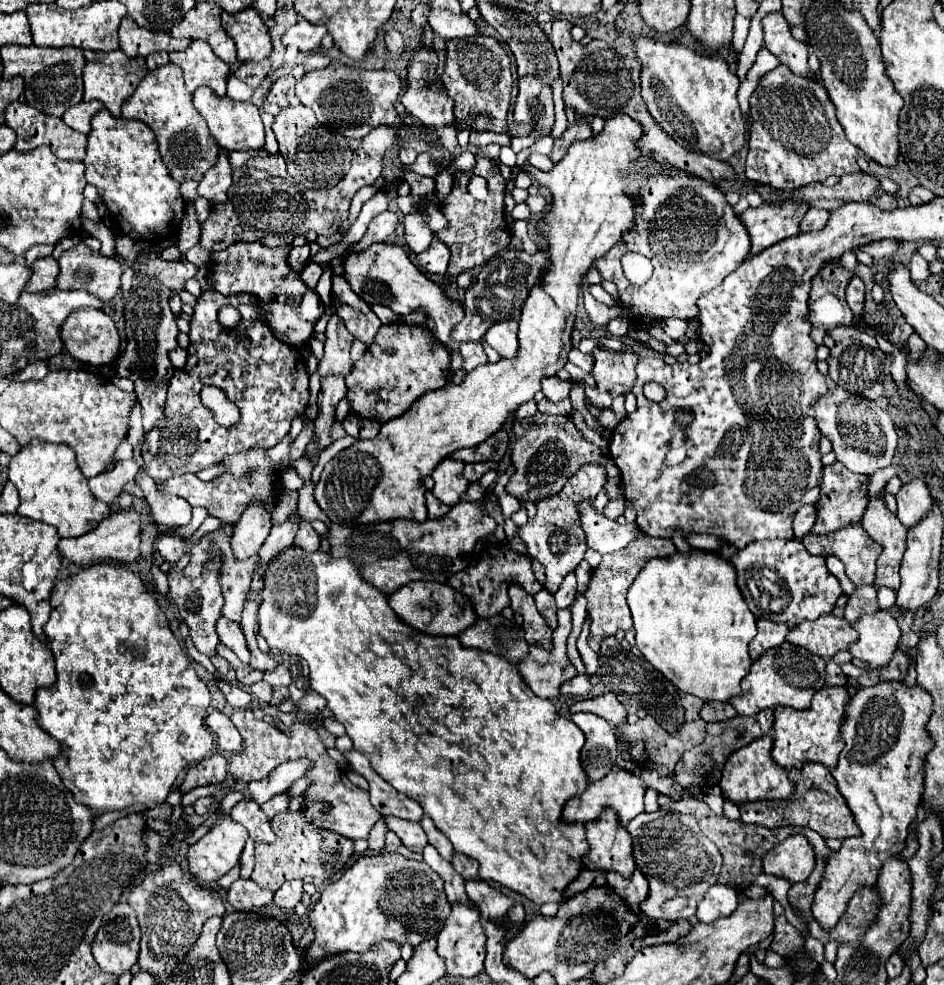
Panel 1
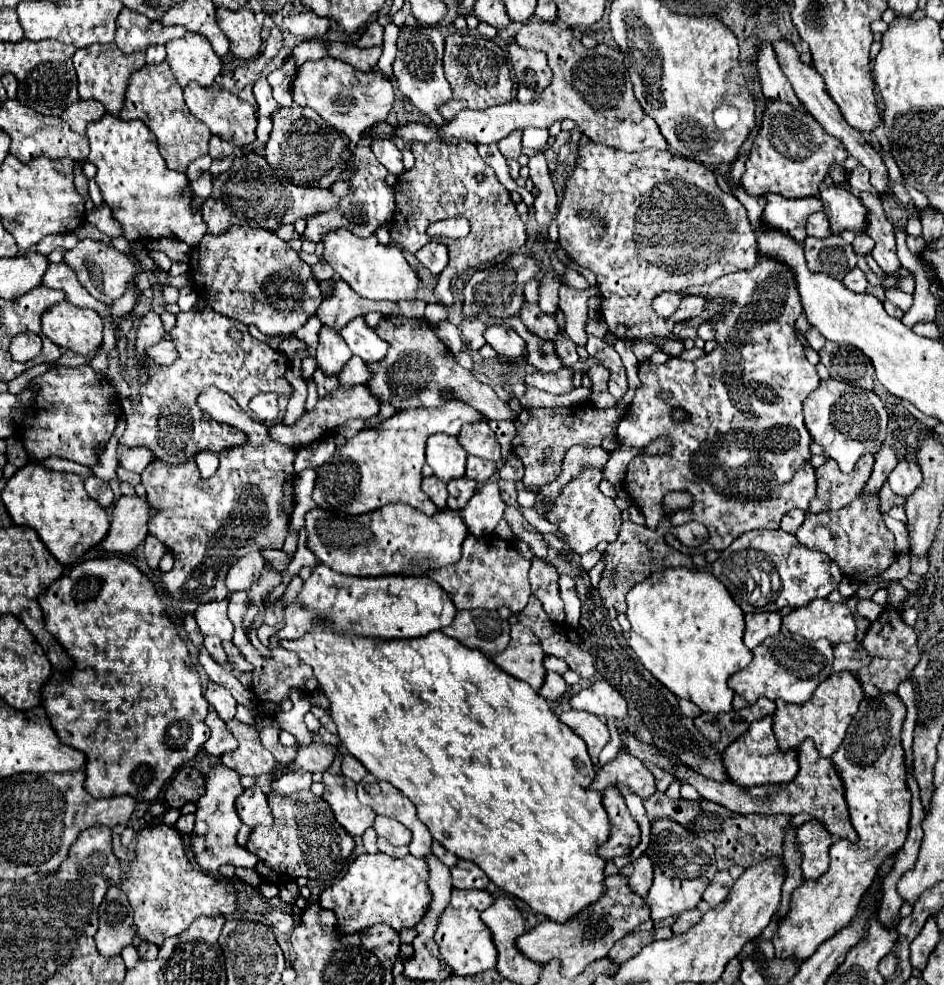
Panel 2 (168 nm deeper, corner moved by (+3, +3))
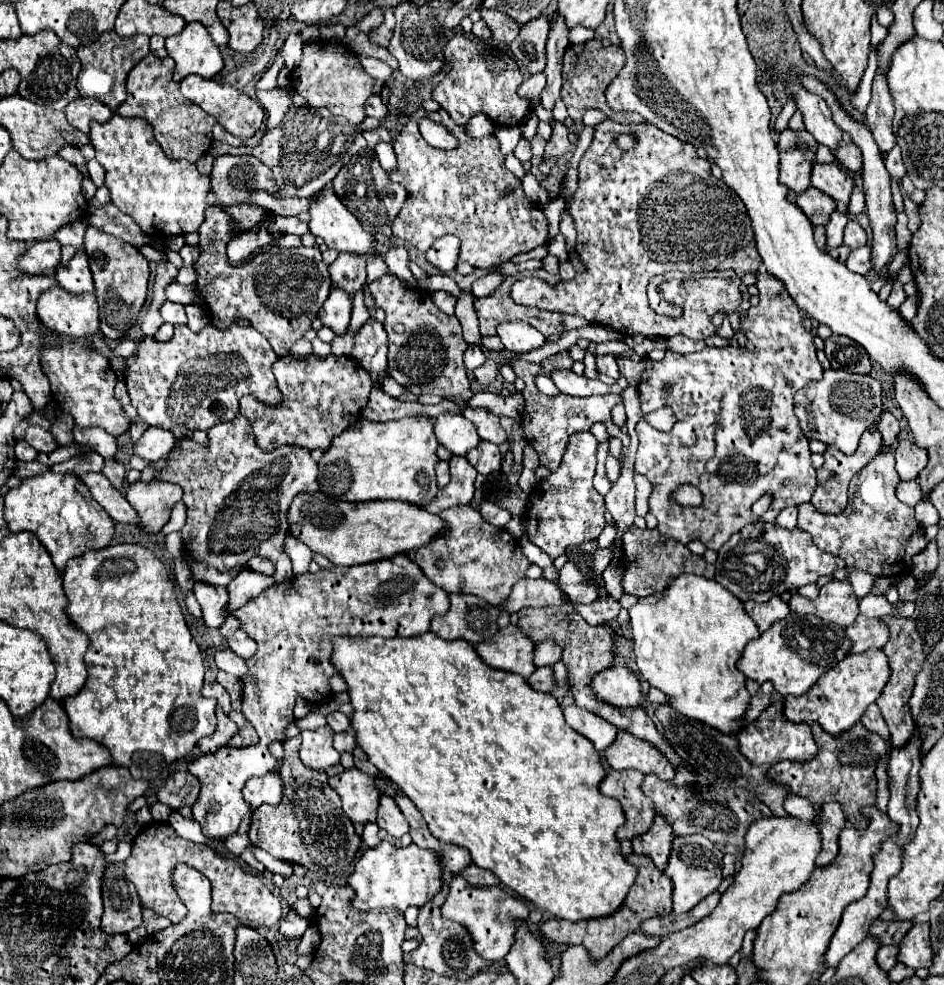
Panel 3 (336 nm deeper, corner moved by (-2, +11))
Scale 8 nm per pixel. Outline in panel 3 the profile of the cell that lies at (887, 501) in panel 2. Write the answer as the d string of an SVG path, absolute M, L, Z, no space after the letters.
M916 481L898 483L898 487L896 487L896 497L902 499L902 503L906 503L906 505L910 505L910 507L914 507L916 503L922 501L922 493L920 493Z

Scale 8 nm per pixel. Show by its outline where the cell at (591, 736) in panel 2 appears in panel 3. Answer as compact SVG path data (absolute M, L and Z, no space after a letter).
M570 705L564 709L564 719L572 729L576 729L586 739L590 739L594 743L596 751L600 751L600 753L614 741L614 737L618 733L618 729L612 723L608 723L606 719L594 715L592 711L586 711L576 705Z

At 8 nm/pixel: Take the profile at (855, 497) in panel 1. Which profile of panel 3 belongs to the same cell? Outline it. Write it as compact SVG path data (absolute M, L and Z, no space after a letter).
M870 429L870 431L866 431L866 435L862 435L862 445L856 449L854 455L842 455L842 451L838 451L836 447L828 447L824 451L824 465L818 469L818 489L812 495L812 505L822 513L842 511L848 503L850 479L880 453L880 447L882 447L882 437L876 429Z

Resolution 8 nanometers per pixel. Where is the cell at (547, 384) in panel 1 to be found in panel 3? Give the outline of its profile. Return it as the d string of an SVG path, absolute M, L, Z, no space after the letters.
M556 369L550 379L556 383L560 393L574 397L590 397L590 395L621 394L623 390L617 385L606 385L598 379L588 379L584 375L576 375L572 369Z

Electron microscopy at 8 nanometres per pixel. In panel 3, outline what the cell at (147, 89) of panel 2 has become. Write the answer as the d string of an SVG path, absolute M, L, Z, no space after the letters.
M148 55L142 59L128 75L128 99L118 107L118 115L122 117L142 117L154 127L156 141L162 145L164 153L172 159L188 159L196 163L210 147L212 147L212 127L216 121L202 111L200 107L194 107L184 95L180 93L180 85L172 79L174 73L174 61L170 57L154 57Z

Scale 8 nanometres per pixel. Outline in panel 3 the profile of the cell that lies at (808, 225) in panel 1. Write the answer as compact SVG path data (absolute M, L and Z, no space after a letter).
M836 209L828 223L826 223L826 237L828 237L828 247L840 247L842 245L842 235L844 235L844 227L848 223L848 217L842 209Z

